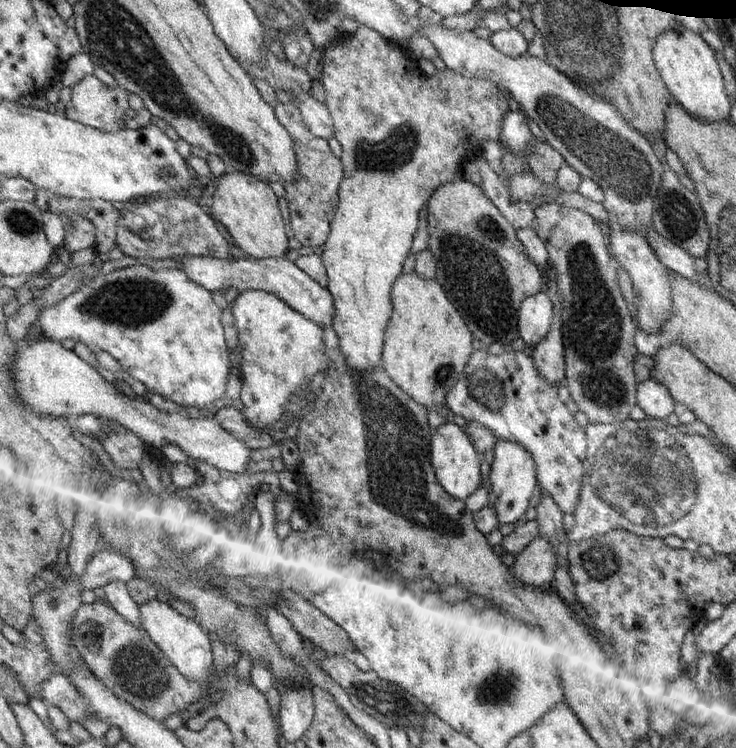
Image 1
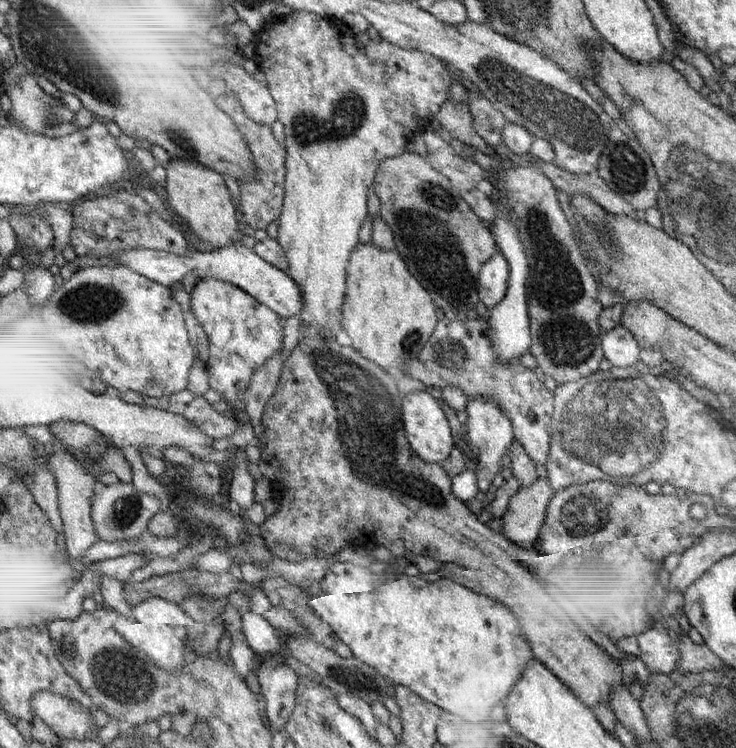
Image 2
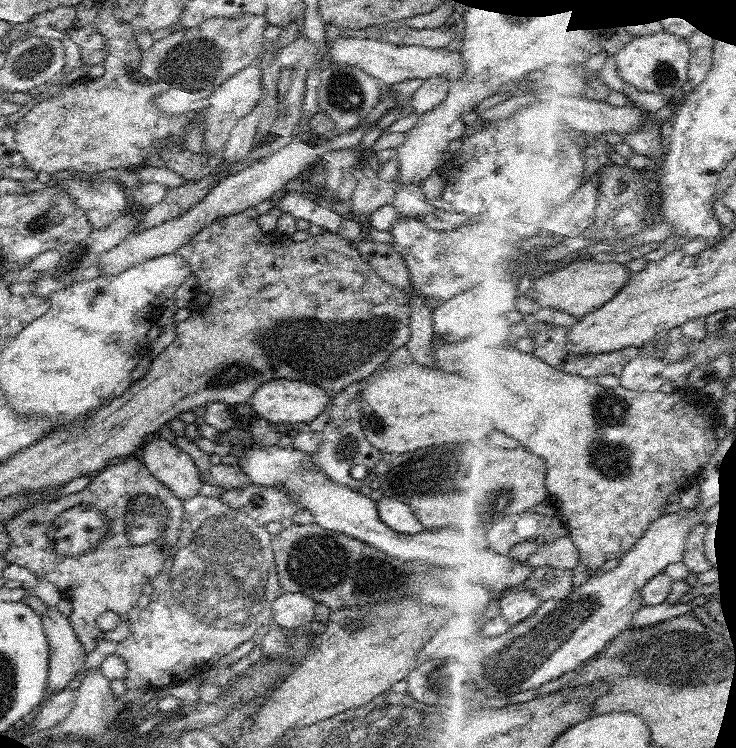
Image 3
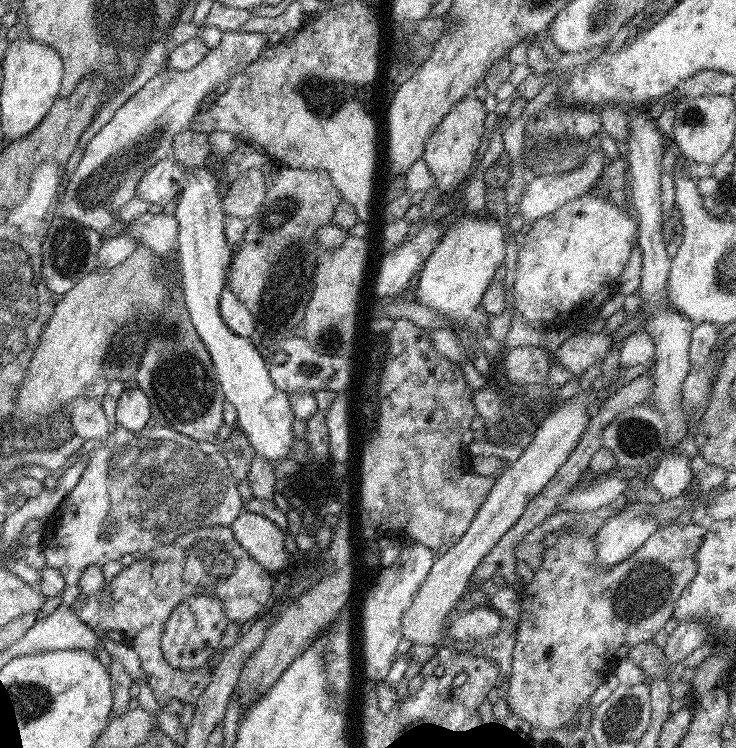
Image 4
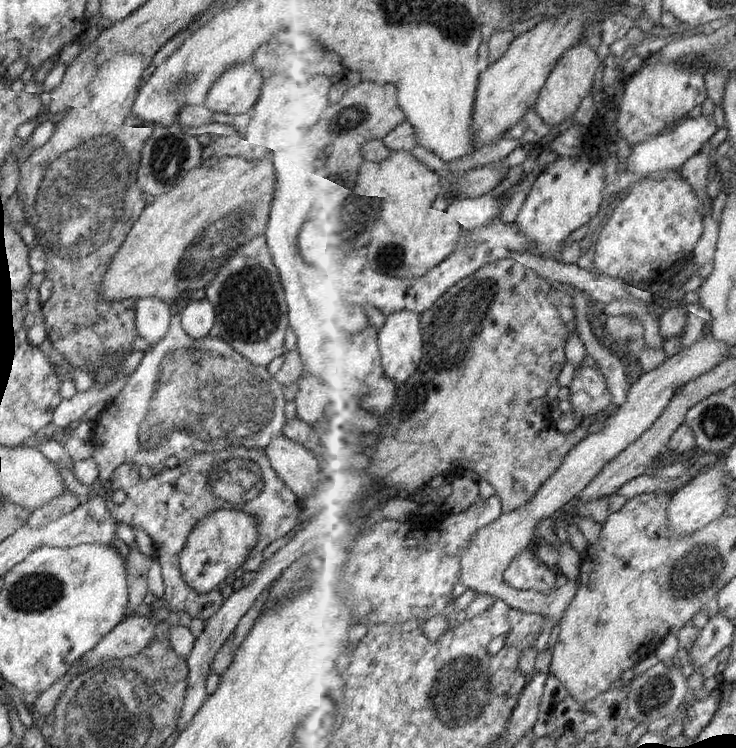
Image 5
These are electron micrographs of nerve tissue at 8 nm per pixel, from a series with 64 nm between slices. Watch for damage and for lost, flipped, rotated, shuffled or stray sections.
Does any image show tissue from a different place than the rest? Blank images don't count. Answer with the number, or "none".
none

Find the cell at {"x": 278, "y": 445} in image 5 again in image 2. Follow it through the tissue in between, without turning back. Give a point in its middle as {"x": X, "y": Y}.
{"x": 525, "y": 510}

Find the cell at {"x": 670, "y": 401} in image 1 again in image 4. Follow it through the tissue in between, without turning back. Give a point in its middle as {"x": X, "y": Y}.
{"x": 134, "y": 412}

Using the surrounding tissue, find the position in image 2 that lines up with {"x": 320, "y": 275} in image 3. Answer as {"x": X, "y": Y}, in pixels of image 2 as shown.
{"x": 296, "y": 438}

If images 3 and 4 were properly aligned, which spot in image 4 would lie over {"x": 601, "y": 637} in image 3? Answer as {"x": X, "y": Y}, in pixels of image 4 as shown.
{"x": 135, "y": 102}

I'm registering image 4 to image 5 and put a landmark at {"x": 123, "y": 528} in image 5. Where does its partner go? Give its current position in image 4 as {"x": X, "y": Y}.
{"x": 95, "y": 626}

